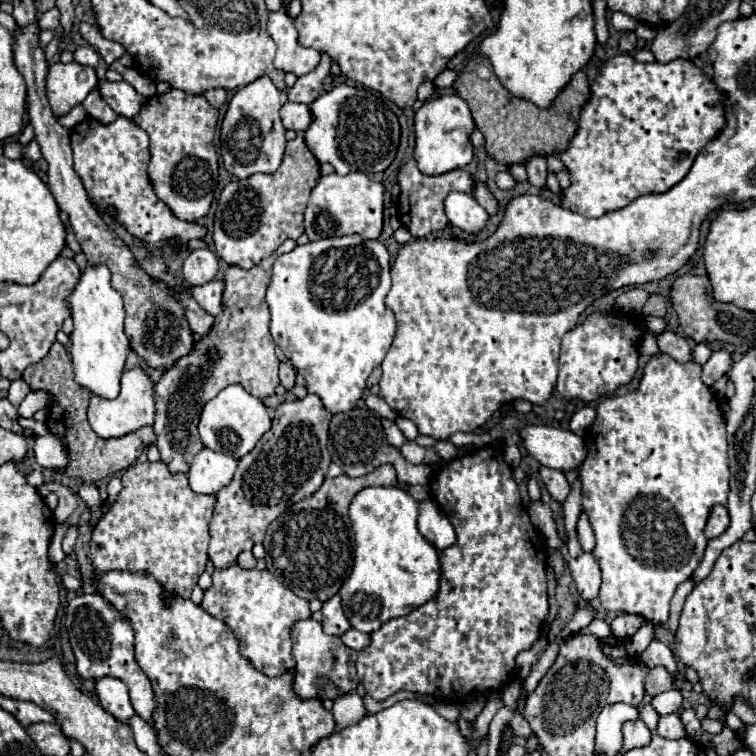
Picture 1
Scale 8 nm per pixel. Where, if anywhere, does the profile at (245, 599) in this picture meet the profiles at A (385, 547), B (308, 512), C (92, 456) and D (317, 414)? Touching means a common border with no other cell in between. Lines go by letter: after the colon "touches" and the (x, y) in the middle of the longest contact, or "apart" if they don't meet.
A: apart
B: touches (285, 586)
C: apart
D: touches (225, 567)

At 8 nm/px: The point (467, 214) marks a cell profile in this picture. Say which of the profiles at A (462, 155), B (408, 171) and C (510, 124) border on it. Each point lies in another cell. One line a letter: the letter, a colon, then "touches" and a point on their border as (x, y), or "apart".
A: apart
B: touches (444, 205)
C: apart

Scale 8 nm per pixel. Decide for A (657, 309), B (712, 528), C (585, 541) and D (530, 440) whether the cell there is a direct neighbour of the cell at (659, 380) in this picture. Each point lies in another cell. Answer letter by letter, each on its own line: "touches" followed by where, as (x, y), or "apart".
A: apart
B: touches (708, 517)
C: touches (591, 527)
D: touches (585, 455)

